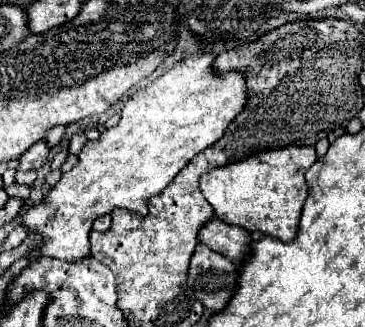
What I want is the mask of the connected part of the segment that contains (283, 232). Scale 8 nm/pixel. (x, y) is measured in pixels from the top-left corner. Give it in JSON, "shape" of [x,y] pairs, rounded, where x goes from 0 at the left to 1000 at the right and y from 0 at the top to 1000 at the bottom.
{"shape":[[[792,443],[649,492],[562,529],[545,560],[562,609],[578,621],[589,664],[655,688],[677,706],[715,706],[770,737],[797,737],[819,700],[819,657],[841,609],[841,517],[868,492],[858,450]]]}

